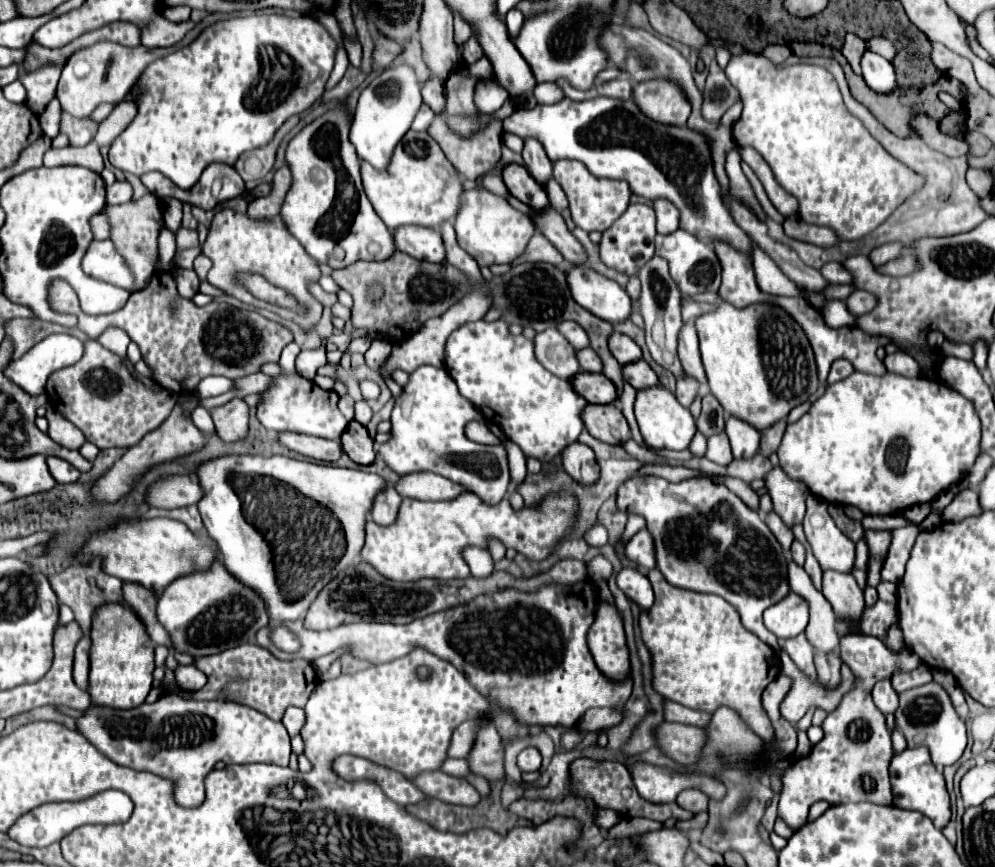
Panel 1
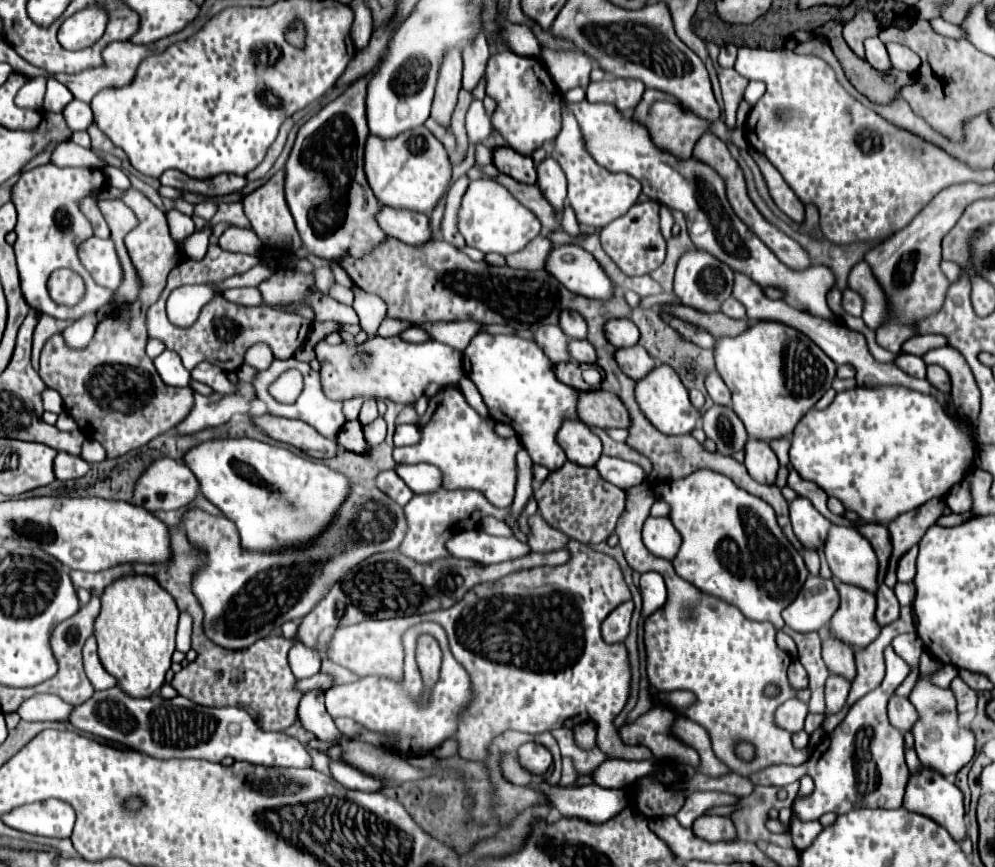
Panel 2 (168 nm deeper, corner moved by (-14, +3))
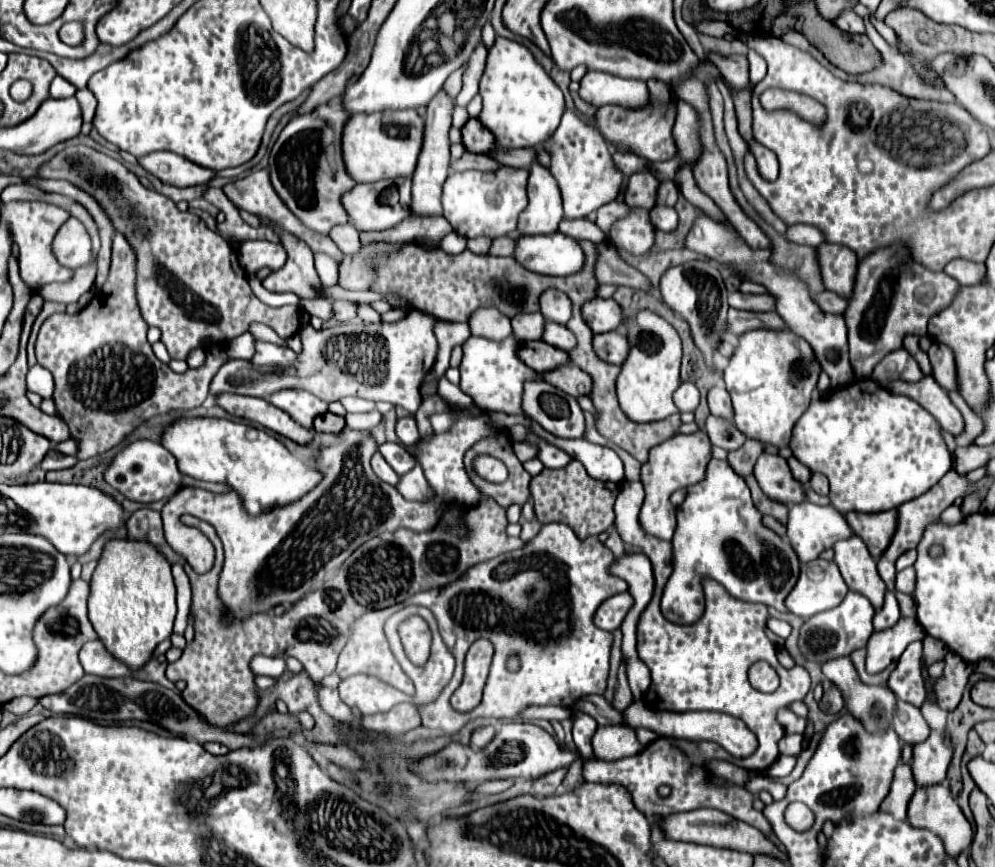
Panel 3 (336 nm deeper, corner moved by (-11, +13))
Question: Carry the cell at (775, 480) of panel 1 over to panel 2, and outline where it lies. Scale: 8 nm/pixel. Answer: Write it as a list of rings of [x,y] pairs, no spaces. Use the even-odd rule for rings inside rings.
[[[798,497],[790,503],[790,521],[794,535],[802,543],[804,549],[820,549],[822,541],[826,541],[826,533],[830,531],[830,521],[816,511],[816,507],[804,499]]]

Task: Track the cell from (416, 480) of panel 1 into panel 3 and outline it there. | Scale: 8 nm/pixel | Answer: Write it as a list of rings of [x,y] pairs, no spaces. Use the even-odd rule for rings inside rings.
[[[383,443],[379,447],[379,453],[385,457],[385,461],[393,467],[397,475],[405,475],[417,465],[415,457],[409,451],[405,451],[403,445],[397,445],[397,443]]]

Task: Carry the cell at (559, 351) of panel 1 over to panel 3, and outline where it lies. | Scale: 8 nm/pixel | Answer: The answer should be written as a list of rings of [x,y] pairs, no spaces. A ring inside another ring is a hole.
[[[527,313],[527,315],[515,315],[511,319],[513,333],[519,335],[523,341],[539,341],[545,331],[545,317],[541,313]]]

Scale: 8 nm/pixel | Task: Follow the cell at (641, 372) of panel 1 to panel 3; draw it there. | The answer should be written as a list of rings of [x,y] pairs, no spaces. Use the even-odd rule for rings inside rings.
[[[617,331],[595,335],[595,353],[607,363],[623,365],[629,355],[629,341]]]

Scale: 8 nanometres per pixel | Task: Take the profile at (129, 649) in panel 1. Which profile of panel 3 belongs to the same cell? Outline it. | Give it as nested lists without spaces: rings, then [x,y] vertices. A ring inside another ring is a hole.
[[[129,539],[111,541],[99,559],[99,565],[91,579],[91,597],[89,597],[89,621],[105,645],[107,653],[117,661],[127,665],[131,671],[145,667],[153,659],[155,647],[171,637],[175,621],[175,585],[171,577],[171,565],[147,543],[131,543]]]

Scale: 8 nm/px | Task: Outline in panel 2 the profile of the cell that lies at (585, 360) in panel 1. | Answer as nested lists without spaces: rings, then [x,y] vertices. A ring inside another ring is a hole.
[[[572,339],[570,345],[568,345],[568,349],[570,349],[570,357],[574,361],[578,361],[578,363],[592,365],[596,361],[596,351],[594,351],[594,347],[586,339],[580,339],[580,341]]]

